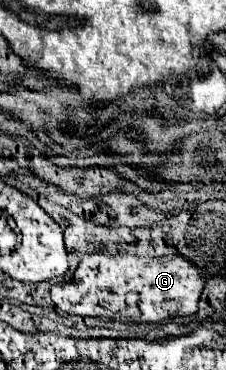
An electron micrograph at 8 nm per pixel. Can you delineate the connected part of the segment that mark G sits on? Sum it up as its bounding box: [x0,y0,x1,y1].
[52,255,206,323]

